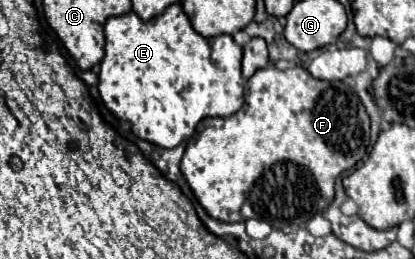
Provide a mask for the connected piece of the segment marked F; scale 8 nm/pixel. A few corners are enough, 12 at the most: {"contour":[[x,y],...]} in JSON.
{"contour":[[258,69],[182,175],[218,221],[298,229],[368,151],[342,81]]}

